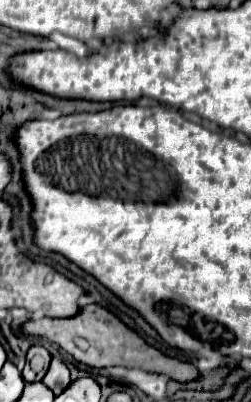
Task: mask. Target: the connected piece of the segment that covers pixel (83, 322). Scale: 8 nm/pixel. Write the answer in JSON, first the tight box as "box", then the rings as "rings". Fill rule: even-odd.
{"box":[21,305,197,381],"rings":[[[85,305],[85,307],[81,307],[81,311],[77,315],[65,317],[65,319],[47,319],[45,317],[45,319],[37,319],[37,321],[27,321],[21,325],[21,333],[27,337],[49,339],[51,343],[65,349],[79,363],[85,363],[89,367],[109,367],[109,365],[137,367],[137,369],[151,371],[151,373],[165,373],[177,381],[191,381],[197,377],[197,369],[193,365],[181,363],[173,357],[167,357],[161,351],[157,351],[155,347],[147,345],[137,333],[127,329],[115,315],[111,315],[107,309],[103,309],[99,305]],[[75,337],[87,339],[89,347],[85,351],[81,351],[75,345]]]}

